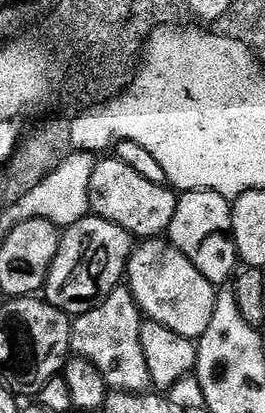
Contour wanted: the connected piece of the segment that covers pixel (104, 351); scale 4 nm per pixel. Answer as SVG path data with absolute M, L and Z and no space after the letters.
M118 286L87 314L73 320L71 334L72 355L87 358L103 374L114 392L148 393L151 388L147 358L143 358L141 345L141 307L135 302L128 286Z

